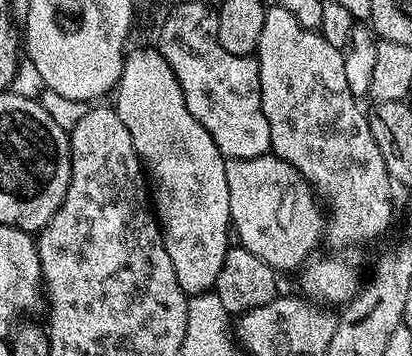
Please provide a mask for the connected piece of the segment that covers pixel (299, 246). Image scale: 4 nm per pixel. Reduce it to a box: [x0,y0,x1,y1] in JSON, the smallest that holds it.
[225,152,327,272]

